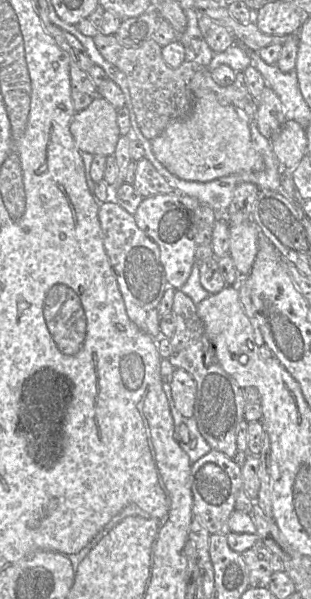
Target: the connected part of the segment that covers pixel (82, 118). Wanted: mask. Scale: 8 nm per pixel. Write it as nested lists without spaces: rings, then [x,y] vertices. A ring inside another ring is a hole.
[[[97,97],[73,116],[70,131],[81,153],[108,157],[114,153],[121,136],[117,109],[104,98]]]

